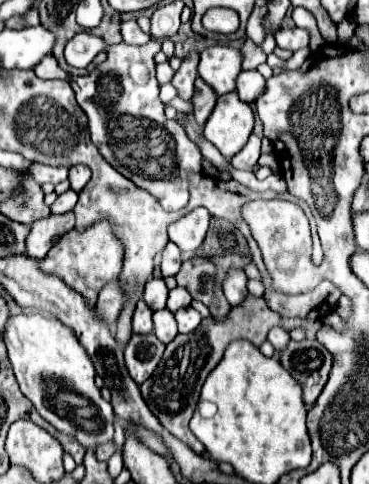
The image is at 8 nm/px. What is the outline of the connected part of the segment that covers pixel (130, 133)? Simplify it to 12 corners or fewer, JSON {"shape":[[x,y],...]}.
{"shape":[[162,41],[118,43],[82,77],[54,55],[98,151],[126,155],[130,181],[162,209],[190,201],[202,155],[158,101]]}

